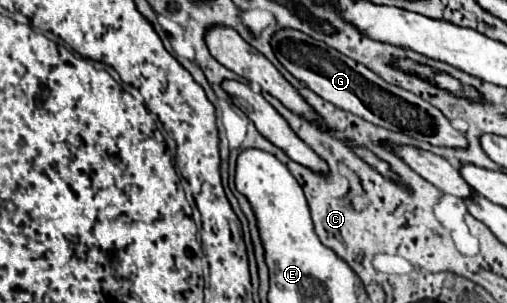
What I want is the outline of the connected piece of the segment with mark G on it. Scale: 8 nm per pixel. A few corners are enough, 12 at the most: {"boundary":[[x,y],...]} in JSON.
{"boundary":[[295,30],[271,46],[315,94],[431,146],[467,148],[439,108]]}

